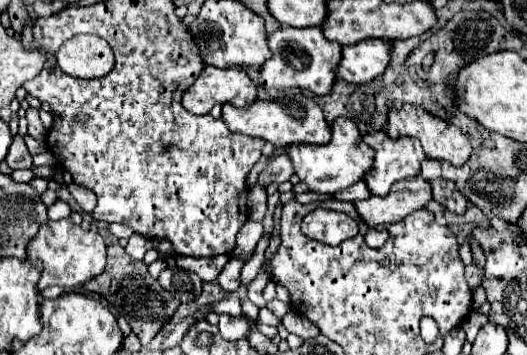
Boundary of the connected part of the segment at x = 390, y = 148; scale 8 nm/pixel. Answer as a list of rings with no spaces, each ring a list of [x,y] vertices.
[[[371,132],[363,140],[375,148],[375,164],[363,178],[371,194],[387,196],[395,182],[419,176],[421,162],[427,156],[415,138],[393,140],[385,132]]]

